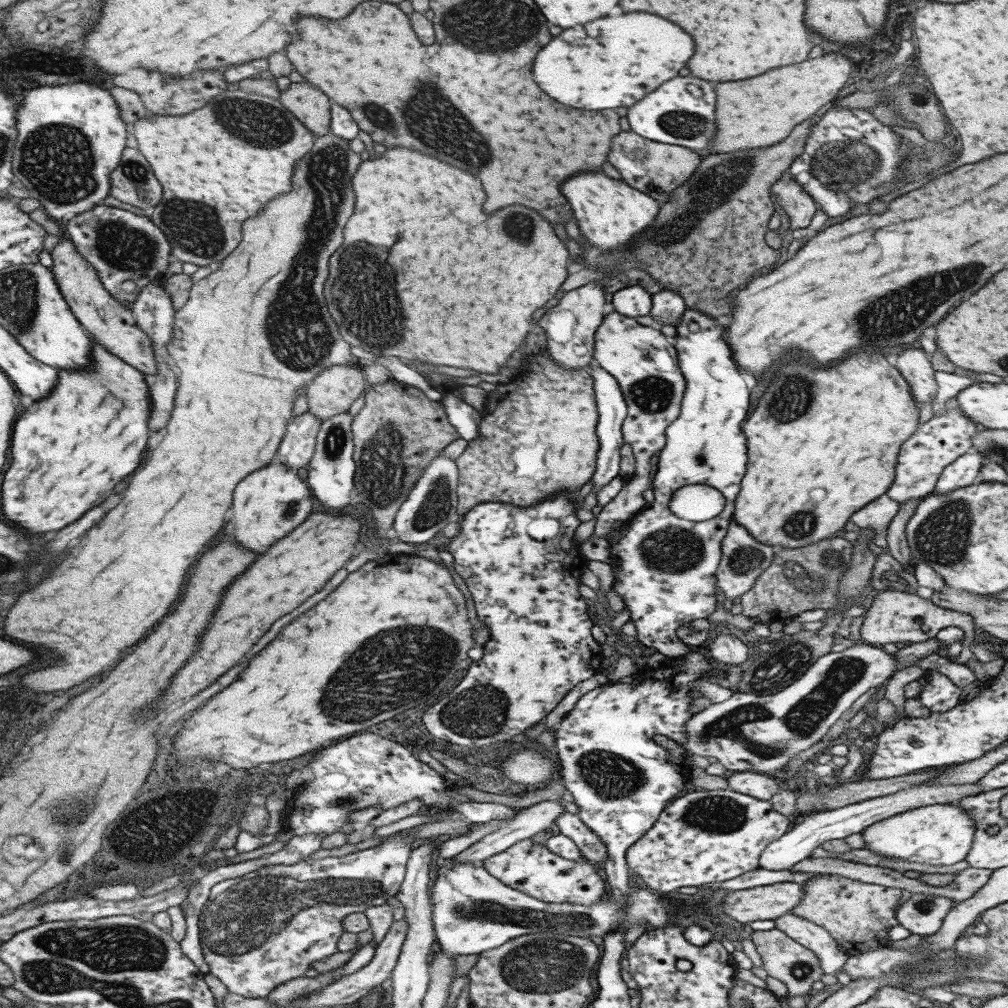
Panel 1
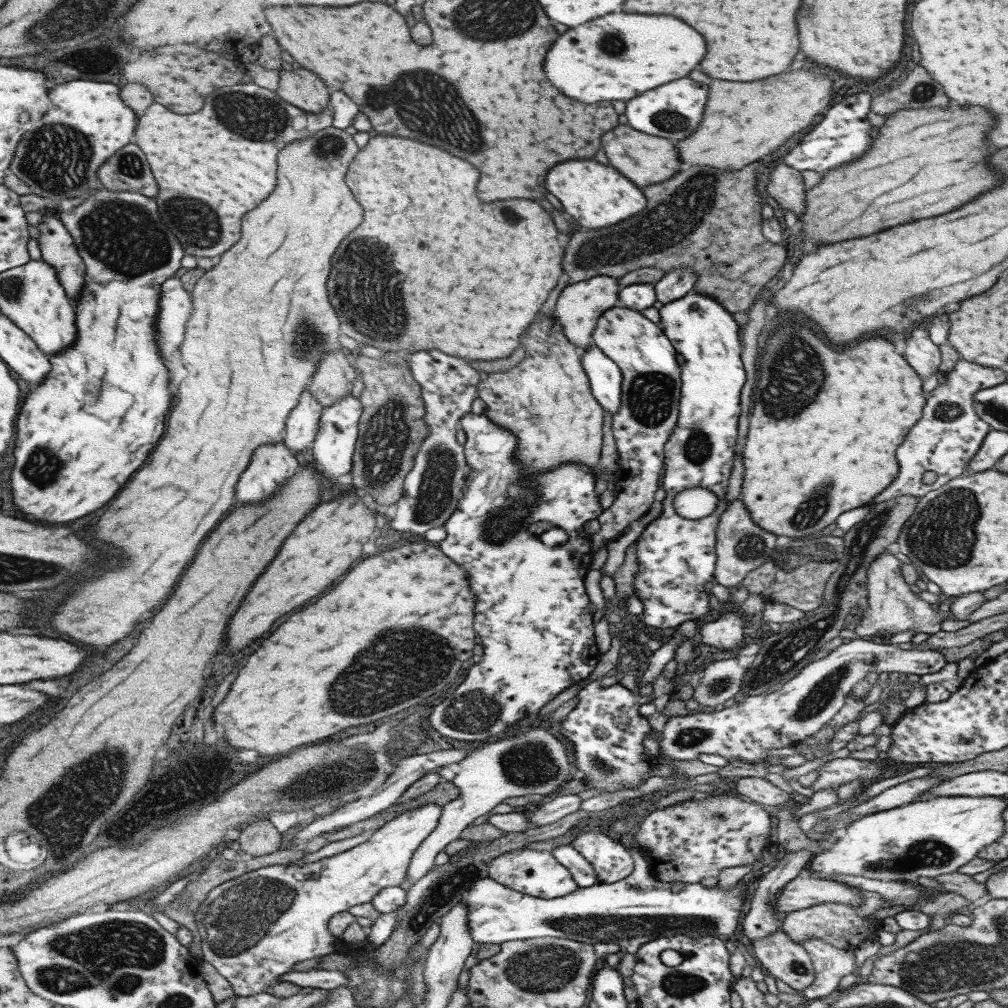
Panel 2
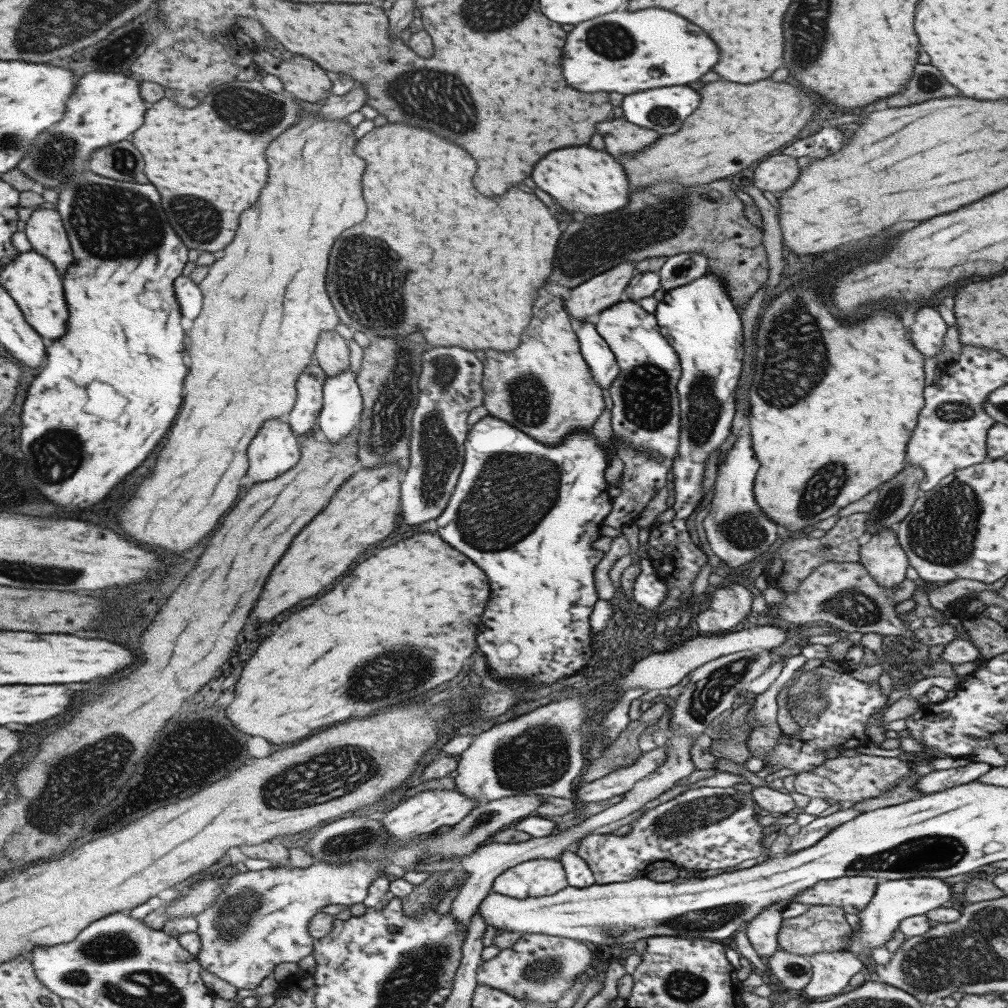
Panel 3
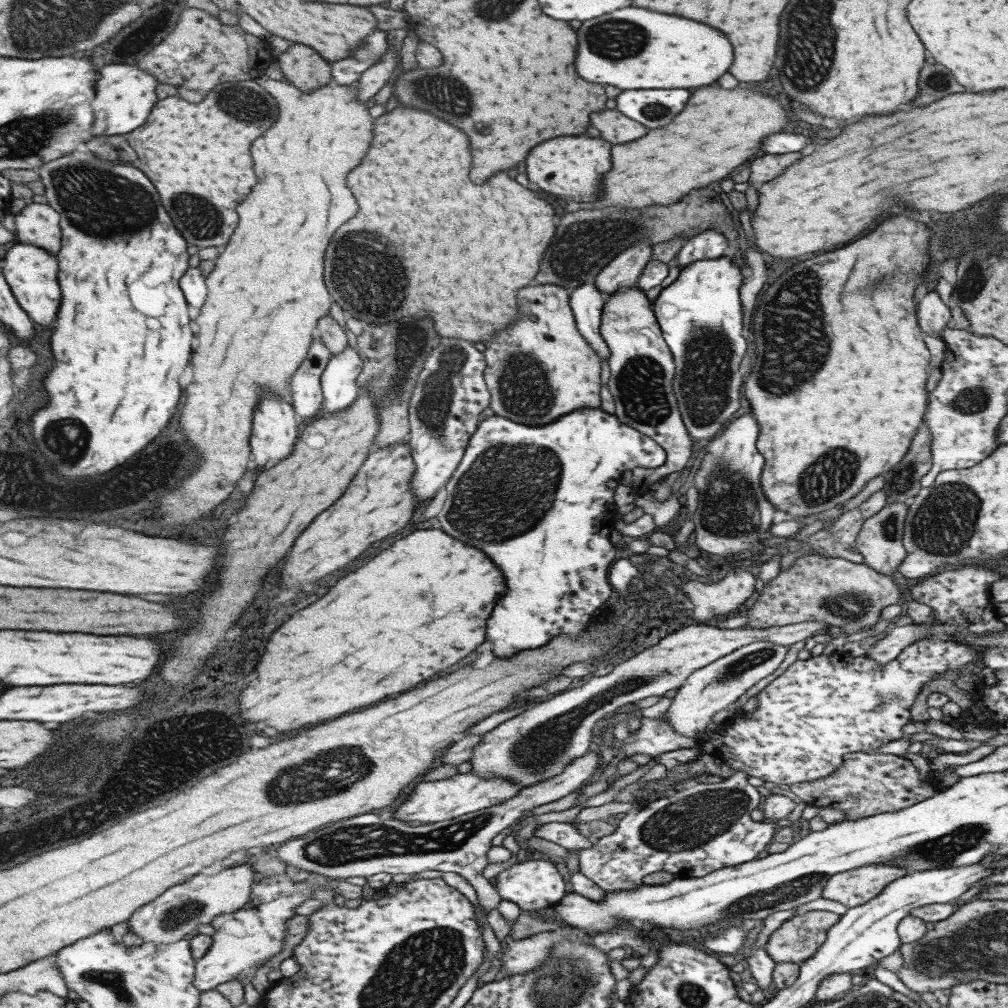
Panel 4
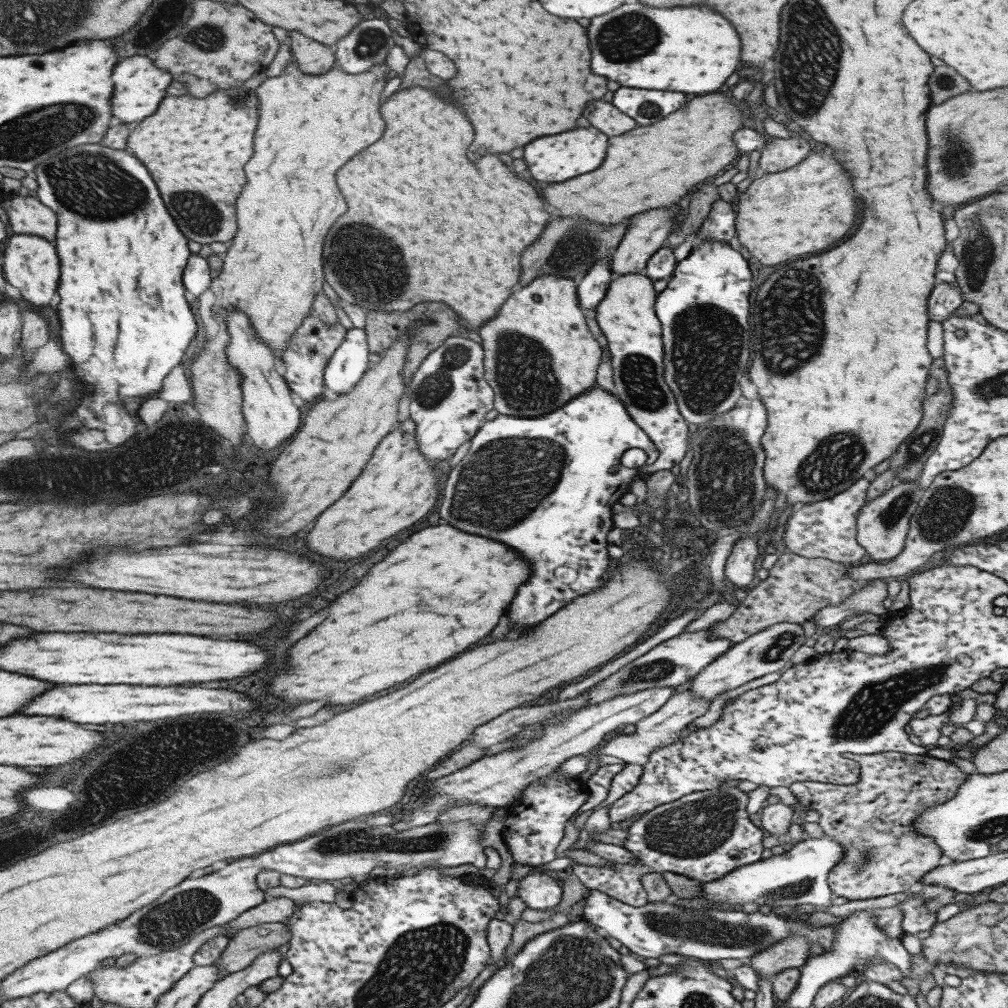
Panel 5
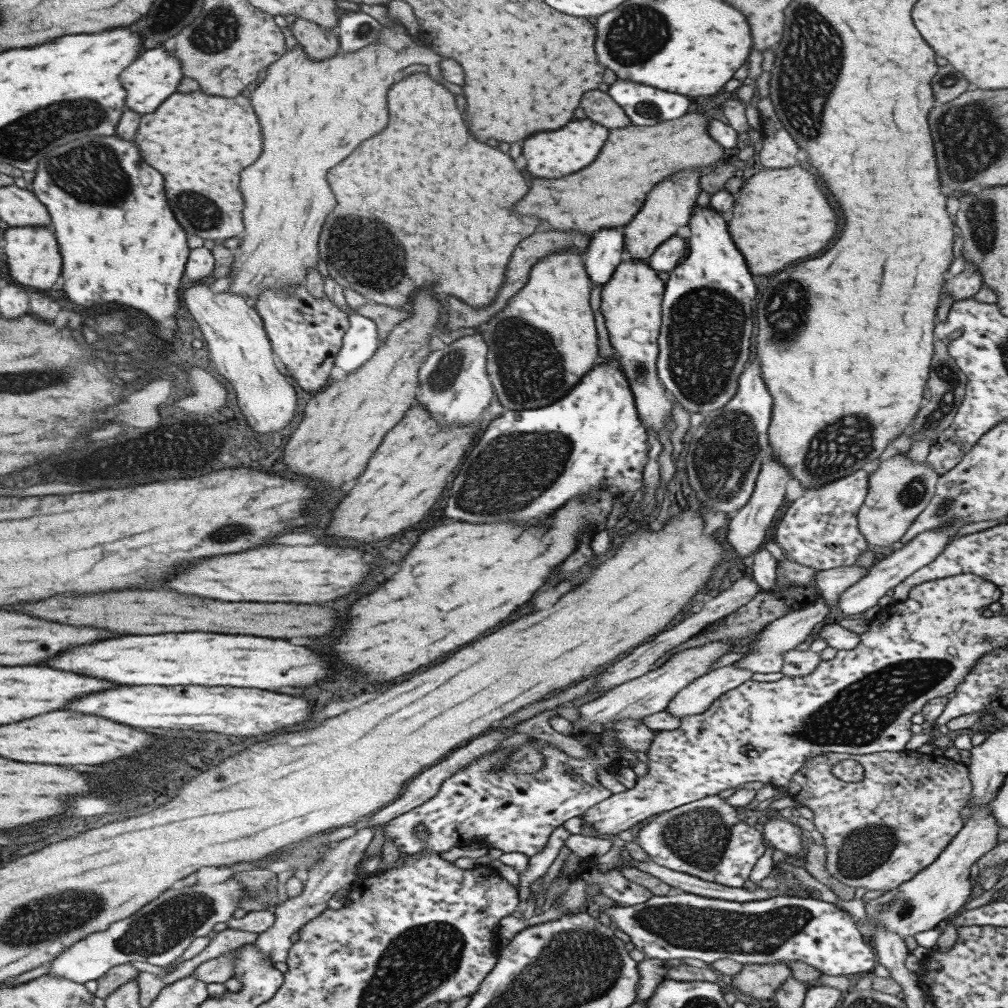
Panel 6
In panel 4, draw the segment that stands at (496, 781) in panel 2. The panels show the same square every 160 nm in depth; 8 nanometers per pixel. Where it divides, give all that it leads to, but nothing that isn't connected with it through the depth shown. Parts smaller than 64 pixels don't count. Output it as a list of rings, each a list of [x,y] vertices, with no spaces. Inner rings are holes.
[[[807,621],[763,629],[745,626],[722,629],[712,624],[691,622],[667,634],[652,647],[617,664],[606,675],[591,677],[577,688],[557,692],[547,701],[541,699],[535,706],[483,734],[479,745],[475,745],[471,751],[469,774],[475,774],[483,780],[501,778],[517,784],[520,789],[529,788],[547,778],[555,778],[563,772],[567,764],[571,764],[571,760],[589,751],[597,723],[613,713],[617,707],[630,705],[647,696],[670,694],[694,670],[703,668],[746,644],[771,641],[786,647],[813,637],[821,628],[829,628],[829,625],[823,621]]]

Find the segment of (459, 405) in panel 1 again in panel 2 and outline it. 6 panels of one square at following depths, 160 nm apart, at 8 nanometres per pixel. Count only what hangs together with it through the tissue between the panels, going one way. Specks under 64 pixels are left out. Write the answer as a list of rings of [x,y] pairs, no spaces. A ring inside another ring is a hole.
[[[468,412],[460,418],[459,428],[464,430],[465,442],[462,444],[464,459],[466,464],[470,466],[470,471],[464,477],[464,482],[461,487],[461,498],[457,501],[455,510],[449,515],[449,518],[443,523],[443,528],[446,536],[443,540],[437,543],[441,552],[448,556],[453,562],[459,564],[467,574],[469,574],[469,588],[473,590],[476,596],[476,601],[473,607],[474,633],[481,639],[483,654],[475,665],[472,665],[465,679],[456,686],[457,688],[451,694],[443,699],[440,704],[432,707],[429,714],[428,724],[433,730],[437,731],[441,736],[448,737],[457,741],[484,741],[493,735],[505,732],[508,726],[523,720],[529,714],[537,714],[542,706],[549,702],[556,694],[559,694],[565,688],[569,688],[573,683],[579,683],[584,678],[586,679],[599,658],[601,653],[593,642],[593,623],[591,622],[591,612],[589,612],[589,599],[583,588],[583,578],[589,569],[591,562],[592,550],[590,547],[590,535],[583,529],[583,523],[587,520],[593,520],[601,514],[602,509],[599,507],[598,496],[595,496],[594,490],[594,467],[576,462],[566,462],[558,464],[557,468],[543,472],[543,474],[527,474],[527,476],[519,476],[519,466],[513,462],[515,456],[515,444],[517,438],[508,430],[494,425],[483,413],[473,414]],[[533,522],[548,522],[551,527],[561,528],[567,534],[567,540],[564,545],[558,547],[546,546],[539,541],[539,536],[532,532],[527,532],[529,526]]]

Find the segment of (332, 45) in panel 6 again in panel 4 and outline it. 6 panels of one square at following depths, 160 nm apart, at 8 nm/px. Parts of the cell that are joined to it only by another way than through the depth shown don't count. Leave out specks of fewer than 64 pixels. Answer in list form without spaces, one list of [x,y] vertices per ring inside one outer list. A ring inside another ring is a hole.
[[[290,43],[287,49],[274,59],[284,76],[283,78],[304,93],[331,82],[330,64],[324,58],[321,58],[316,50],[307,48],[301,43]]]

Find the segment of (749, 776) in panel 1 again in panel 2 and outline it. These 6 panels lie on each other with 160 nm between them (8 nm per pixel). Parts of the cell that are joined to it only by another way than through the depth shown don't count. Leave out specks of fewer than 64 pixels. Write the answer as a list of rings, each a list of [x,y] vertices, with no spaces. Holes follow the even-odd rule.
[[[739,778],[734,784],[737,796],[753,801],[759,805],[782,806],[791,801],[790,796],[764,780],[764,778]]]

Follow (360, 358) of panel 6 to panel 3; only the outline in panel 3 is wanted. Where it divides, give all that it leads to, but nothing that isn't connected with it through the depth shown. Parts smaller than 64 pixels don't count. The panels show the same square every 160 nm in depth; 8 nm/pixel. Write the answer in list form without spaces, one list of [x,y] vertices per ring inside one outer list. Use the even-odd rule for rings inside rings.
[[[345,369],[323,381],[322,405],[316,424],[330,443],[336,443],[337,438],[357,428],[362,395],[355,377],[355,373]]]

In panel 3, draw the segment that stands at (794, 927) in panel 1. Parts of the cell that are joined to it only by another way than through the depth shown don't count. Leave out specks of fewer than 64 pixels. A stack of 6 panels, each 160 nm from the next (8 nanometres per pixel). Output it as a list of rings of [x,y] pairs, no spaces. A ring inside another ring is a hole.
[[[848,951],[818,952],[807,957],[812,966],[809,983],[802,989],[807,999],[838,996],[848,989],[853,974],[863,971],[863,964]]]

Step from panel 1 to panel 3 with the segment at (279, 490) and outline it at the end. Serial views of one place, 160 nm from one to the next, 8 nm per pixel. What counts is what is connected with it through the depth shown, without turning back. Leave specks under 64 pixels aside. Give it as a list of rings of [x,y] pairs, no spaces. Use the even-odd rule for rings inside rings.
[[[284,418],[263,421],[247,448],[247,476],[253,482],[271,480],[287,472],[299,458],[299,439]]]

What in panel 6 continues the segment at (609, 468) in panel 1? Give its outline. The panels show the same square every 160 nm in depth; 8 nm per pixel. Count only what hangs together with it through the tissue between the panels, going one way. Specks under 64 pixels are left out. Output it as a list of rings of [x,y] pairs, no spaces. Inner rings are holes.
[[[620,228],[600,229],[593,233],[583,254],[583,267],[588,274],[591,288],[603,286],[624,259],[624,236]]]

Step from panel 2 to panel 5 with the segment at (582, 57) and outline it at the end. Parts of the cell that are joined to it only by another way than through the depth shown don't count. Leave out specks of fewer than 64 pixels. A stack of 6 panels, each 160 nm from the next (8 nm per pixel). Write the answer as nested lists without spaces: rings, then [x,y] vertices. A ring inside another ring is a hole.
[[[639,2],[617,6],[605,16],[591,20],[589,28],[589,50],[593,74],[615,80],[619,86],[647,90],[671,90],[683,94],[705,94],[715,92],[727,76],[737,70],[739,64],[739,38],[731,30],[723,16],[709,10],[707,6],[673,6],[673,8],[649,8]]]

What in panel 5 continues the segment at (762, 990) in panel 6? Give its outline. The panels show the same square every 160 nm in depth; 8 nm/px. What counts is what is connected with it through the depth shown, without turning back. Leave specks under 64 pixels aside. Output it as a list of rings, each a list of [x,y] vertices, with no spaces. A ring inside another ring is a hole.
[[[790,934],[787,938],[750,956],[747,961],[750,962],[756,976],[770,978],[781,970],[799,968],[806,961],[810,945],[802,934]]]

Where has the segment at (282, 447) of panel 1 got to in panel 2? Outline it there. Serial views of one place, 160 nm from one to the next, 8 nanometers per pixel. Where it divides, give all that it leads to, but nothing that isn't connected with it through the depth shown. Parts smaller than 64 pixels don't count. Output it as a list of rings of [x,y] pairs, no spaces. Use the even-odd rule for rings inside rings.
[[[307,390],[300,392],[297,404],[287,415],[281,440],[293,454],[310,448],[318,431],[318,420],[323,407]]]

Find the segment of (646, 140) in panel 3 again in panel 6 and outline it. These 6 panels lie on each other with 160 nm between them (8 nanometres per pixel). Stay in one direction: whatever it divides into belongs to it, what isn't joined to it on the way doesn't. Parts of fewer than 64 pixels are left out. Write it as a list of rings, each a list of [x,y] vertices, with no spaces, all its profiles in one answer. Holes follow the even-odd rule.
[[[589,90],[581,96],[579,104],[587,118],[605,128],[623,128],[631,124],[629,118],[625,118],[625,114],[621,112],[621,108],[605,92]]]

